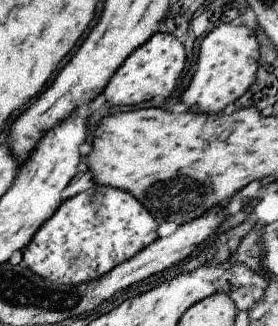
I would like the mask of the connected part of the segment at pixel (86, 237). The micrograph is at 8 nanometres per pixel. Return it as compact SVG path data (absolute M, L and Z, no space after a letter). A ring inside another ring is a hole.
M92 186L90 190L62 200L56 214L42 224L42 228L34 234L32 242L22 250L22 264L30 268L44 280L62 286L82 286L86 282L94 282L114 270L116 266L128 262L136 254L140 254L146 246L156 242L156 218L128 192L116 190L110 186Z

